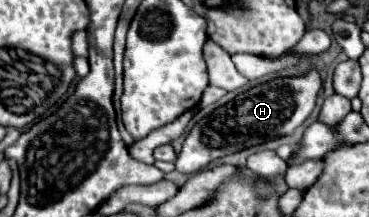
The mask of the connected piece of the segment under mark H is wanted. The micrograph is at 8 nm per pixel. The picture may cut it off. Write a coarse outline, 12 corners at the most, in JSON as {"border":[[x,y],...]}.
{"border":[[318,70],[238,94],[192,126],[176,170],[292,134]]}

